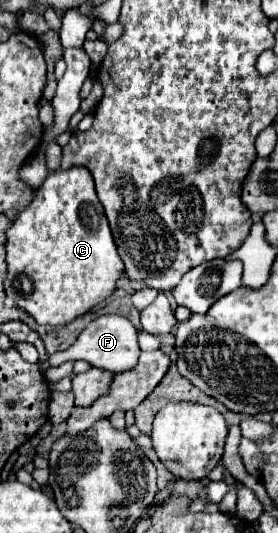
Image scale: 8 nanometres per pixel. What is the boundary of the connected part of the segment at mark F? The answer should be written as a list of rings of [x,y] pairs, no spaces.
[[[101,315],[97,319],[93,319],[77,337],[77,341],[61,353],[55,353],[49,357],[49,365],[61,365],[63,361],[77,361],[77,359],[85,359],[89,361],[93,367],[99,369],[107,369],[111,373],[123,373],[129,371],[131,367],[135,367],[137,359],[139,359],[139,343],[137,343],[137,329],[131,325],[129,319],[119,317],[119,315]]]

